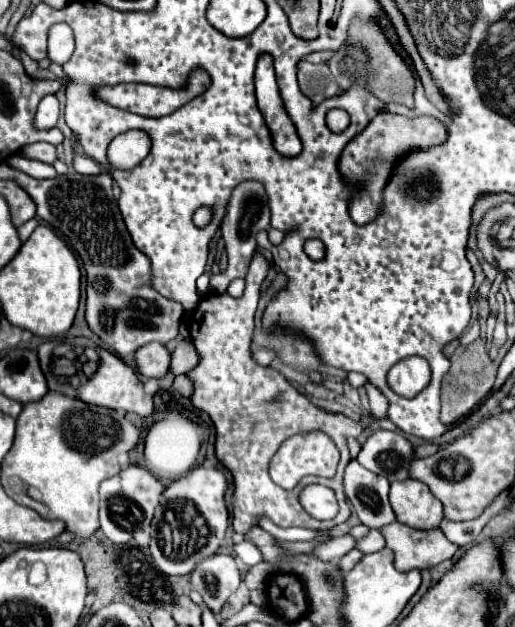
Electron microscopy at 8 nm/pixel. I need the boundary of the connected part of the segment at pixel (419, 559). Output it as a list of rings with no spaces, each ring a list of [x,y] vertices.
[[[394,521],[392,525],[384,525],[380,533],[386,539],[386,549],[392,549],[394,565],[400,571],[436,567],[458,551],[458,545],[448,541],[440,529],[420,531]]]

